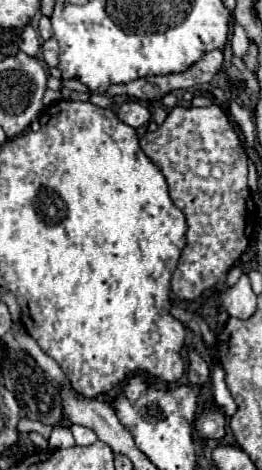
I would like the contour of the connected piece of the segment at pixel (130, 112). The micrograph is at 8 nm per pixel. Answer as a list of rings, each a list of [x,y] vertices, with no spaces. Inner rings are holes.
[[[125,102],[125,104],[119,108],[117,116],[119,116],[125,124],[129,124],[129,126],[133,126],[133,128],[145,126],[145,124],[149,122],[149,118],[151,118],[149,110],[147,110],[143,104],[139,104],[139,102]]]

